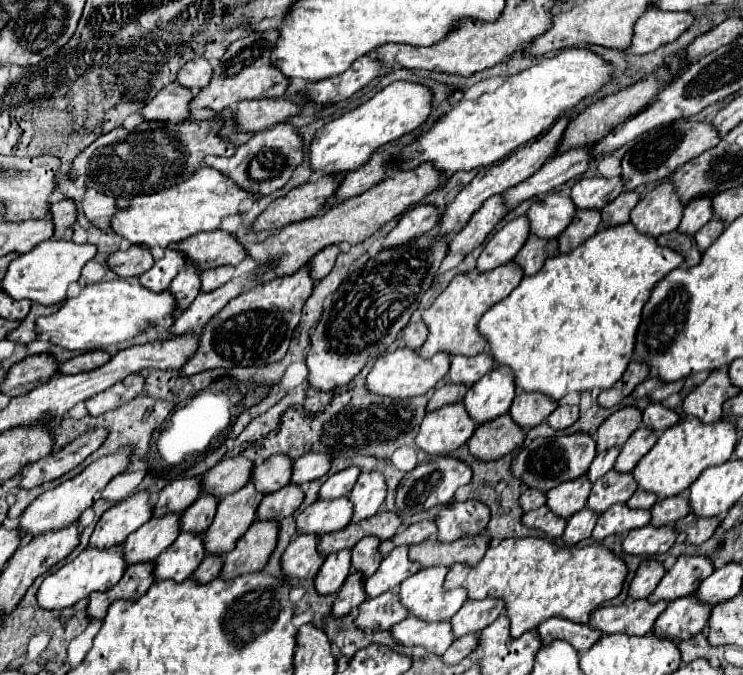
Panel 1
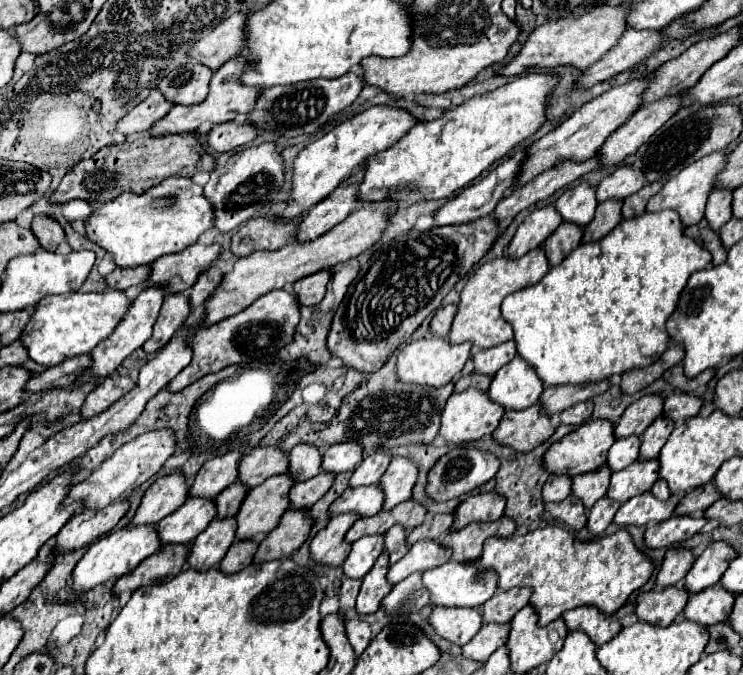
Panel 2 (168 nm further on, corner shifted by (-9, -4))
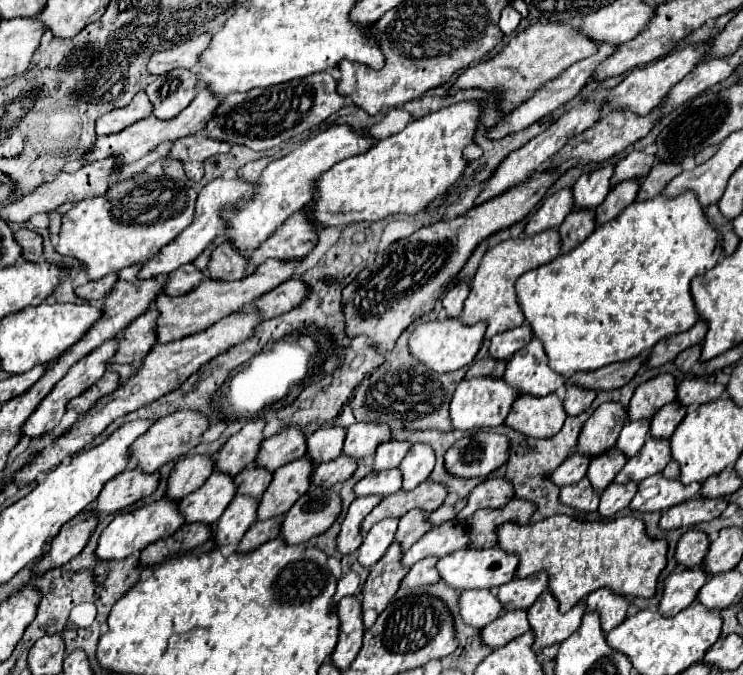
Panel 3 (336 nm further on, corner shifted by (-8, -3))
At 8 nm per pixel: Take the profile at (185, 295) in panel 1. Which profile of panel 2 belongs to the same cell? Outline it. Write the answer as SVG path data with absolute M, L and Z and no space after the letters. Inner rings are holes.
M167 294L163 300L163 308L159 310L159 316L155 320L153 336L143 346L143 350L147 354L159 352L171 340L171 336L183 326L189 314L191 314L191 306L185 294Z

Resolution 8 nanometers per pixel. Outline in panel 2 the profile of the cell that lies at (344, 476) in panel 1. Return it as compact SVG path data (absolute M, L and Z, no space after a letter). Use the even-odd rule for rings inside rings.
M377 450L375 454L367 456L357 470L351 476L351 486L365 486L365 484L375 484L379 482L379 478L383 476L383 472L387 470L387 466L391 464L391 454L387 454L385 450Z

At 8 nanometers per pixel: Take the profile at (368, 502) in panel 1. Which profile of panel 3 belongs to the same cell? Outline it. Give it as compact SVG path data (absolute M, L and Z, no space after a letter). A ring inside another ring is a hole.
M424 443L412 445L398 469L402 473L402 491L416 489L422 481L428 479L430 471L434 469L434 451L432 451L432 447L424 445Z

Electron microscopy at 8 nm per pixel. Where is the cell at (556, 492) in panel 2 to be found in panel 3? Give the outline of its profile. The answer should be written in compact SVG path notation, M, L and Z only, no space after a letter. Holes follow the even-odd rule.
M572 453L572 455L550 475L550 479L552 479L552 483L554 483L556 487L560 487L560 489L566 487L566 485L574 485L574 483L578 483L578 481L586 475L588 463L590 463L590 457L580 455L580 453Z

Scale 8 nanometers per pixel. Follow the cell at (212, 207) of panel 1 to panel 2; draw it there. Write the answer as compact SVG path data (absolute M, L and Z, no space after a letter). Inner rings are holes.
M171 176L143 194L125 192L113 202L93 206L93 212L85 218L85 236L109 252L117 268L135 268L195 244L205 230L213 228L213 218L213 206L203 196L203 188L189 178Z

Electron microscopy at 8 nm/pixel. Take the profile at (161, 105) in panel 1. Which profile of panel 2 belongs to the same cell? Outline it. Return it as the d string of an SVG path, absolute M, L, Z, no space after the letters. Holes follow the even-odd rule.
M153 90L141 104L137 104L129 114L117 122L117 132L121 134L141 134L149 130L159 118L163 118L173 108L159 90Z

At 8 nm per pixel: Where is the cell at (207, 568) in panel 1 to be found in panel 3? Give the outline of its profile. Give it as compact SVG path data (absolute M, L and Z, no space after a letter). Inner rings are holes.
M272 517L268 521L256 521L252 523L252 527L246 531L246 535L242 537L240 545L238 545L238 553L248 553L254 551L256 547L264 545L270 539L276 539L282 527L282 517Z

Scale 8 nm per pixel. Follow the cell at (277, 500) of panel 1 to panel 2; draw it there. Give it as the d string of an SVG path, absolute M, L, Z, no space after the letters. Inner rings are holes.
M321 472L315 478L309 478L305 482L297 482L291 488L291 508L309 508L313 506L333 484L335 474Z

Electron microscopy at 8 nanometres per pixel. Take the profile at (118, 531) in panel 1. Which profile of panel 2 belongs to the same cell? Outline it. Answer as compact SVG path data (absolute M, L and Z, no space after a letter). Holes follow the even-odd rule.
M181 472L157 478L143 496L133 524L157 524L189 498L189 484Z

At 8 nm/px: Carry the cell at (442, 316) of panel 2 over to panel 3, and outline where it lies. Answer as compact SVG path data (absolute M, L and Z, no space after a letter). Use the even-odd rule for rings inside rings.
M460 283L460 285L452 287L446 293L446 297L442 299L442 303L444 303L444 311L446 311L448 317L458 317L462 313L462 305L464 305L464 301L468 297L468 291L470 291L468 283Z

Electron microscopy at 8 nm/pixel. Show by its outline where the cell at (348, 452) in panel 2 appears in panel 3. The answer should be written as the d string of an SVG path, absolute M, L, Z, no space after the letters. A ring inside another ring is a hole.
M356 423L346 431L342 455L348 455L352 459L374 455L376 447L388 439L390 439L390 431L386 431L386 427L376 423Z

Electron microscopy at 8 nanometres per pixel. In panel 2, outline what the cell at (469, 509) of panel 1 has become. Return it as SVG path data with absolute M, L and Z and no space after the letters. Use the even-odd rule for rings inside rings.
M479 492L471 494L465 502L459 504L455 510L455 522L453 530L461 530L471 522L487 522L487 520L499 520L505 512L505 498L497 492Z

